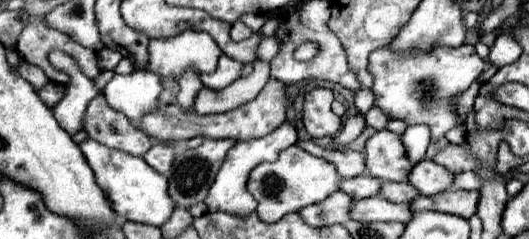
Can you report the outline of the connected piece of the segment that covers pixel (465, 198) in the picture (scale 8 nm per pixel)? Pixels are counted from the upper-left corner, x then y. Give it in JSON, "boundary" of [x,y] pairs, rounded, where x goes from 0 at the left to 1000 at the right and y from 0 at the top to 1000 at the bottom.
{"boundary":[[[843,795],[836,812],[824,820],[794,820],[786,828],[779,862],[779,879],[794,887],[794,879],[824,879],[824,887],[847,887],[870,912],[888,912],[892,895],[900,895],[900,862],[904,862],[904,803],[881,803],[881,795]]]}

